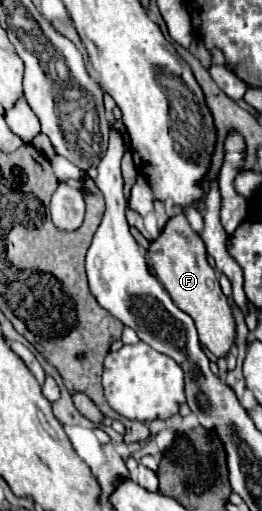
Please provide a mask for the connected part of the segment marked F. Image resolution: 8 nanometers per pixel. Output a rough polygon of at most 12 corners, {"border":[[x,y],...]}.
{"border":[[182,214],[146,258],[218,358],[234,318],[202,238]]}

